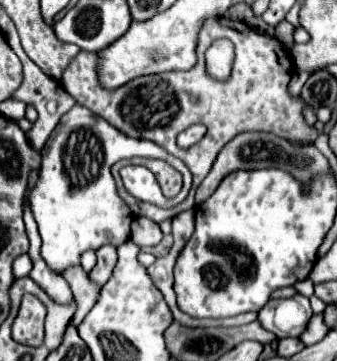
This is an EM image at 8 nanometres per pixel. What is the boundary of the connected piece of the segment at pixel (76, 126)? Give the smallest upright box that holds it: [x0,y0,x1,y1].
[28,105,192,273]

